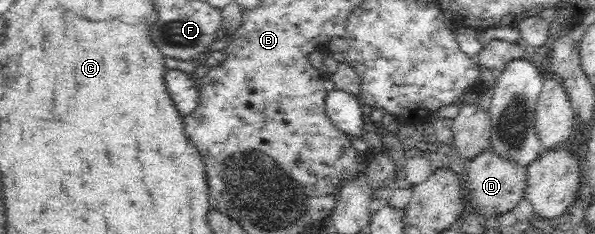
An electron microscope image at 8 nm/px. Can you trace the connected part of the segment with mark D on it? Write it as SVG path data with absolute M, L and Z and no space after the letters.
M491 145L482 149L477 156L465 161L465 168L469 182L465 193L469 194L477 203L481 215L493 216L494 218L501 215L508 217L525 200L524 195L528 180L527 165L522 165L512 158L502 157L500 153L491 148Z

